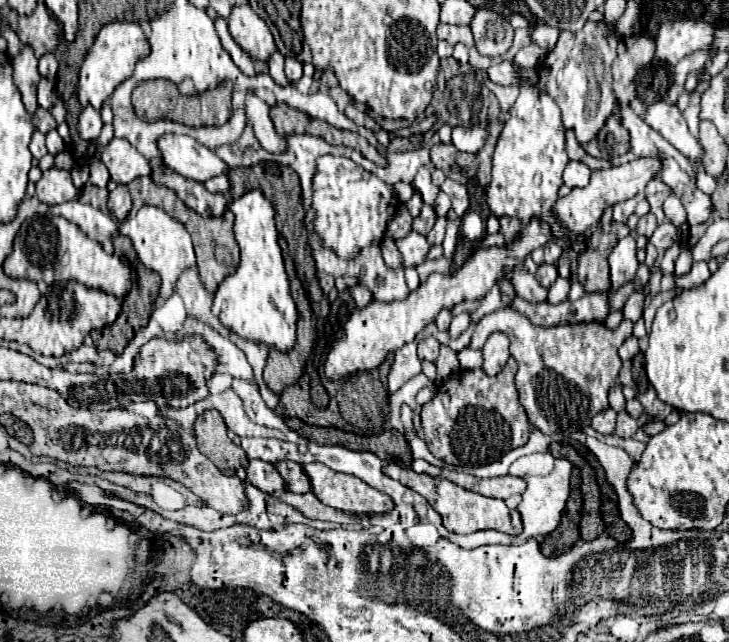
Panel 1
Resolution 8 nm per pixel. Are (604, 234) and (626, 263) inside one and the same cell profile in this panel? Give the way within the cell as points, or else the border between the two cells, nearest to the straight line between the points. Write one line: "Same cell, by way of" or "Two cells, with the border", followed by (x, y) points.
Two cells, with the border (612, 291), (608, 257), (612, 249), (618, 244), (618, 241), (633, 232)

